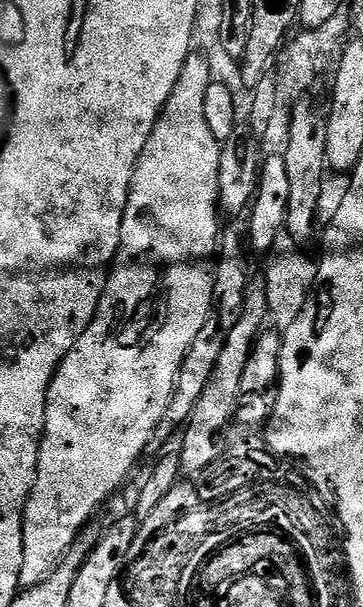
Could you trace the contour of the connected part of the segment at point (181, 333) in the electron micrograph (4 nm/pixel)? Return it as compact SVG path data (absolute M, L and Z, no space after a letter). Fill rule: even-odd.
M191 53L187 57L187 61L183 65L183 73L179 75L179 81L175 85L175 89L171 93L171 97L167 101L167 105L161 110L161 116L159 121L155 125L155 129L151 133L151 137L147 141L147 149L143 149L143 153L139 159L139 165L135 169L135 177L131 183L131 189L129 190L129 200L127 201L127 209L123 215L123 229L121 230L121 244L117 250L117 257L111 264L111 270L109 273L109 280L107 285L103 289L103 297L99 301L97 306L97 312L95 317L91 321L91 325L87 325L87 329L83 333L83 337L79 337L79 341L75 341L75 345L71 349L71 353L67 353L67 357L63 357L61 364L57 366L57 372L55 377L51 381L49 386L49 392L47 393L47 413L45 414L45 431L41 435L41 448L39 449L39 465L37 466L37 480L35 485L31 489L31 497L27 501L25 506L25 516L23 517L23 569L21 570L21 585L22 588L34 587L39 585L51 574L56 567L65 560L65 555L71 549L73 542L79 537L79 533L84 527L90 526L93 514L120 489L125 483L125 478L133 471L133 466L141 459L141 454L146 454L149 451L149 442L153 440L153 434L155 429L159 425L159 421L163 421L163 413L167 413L167 405L171 405L171 397L173 396L173 390L177 385L177 375L181 372L181 366L183 365L187 353L191 349L191 345L195 345L195 337L199 337L199 329L203 329L203 325L207 325L207 317L213 312L215 293L215 260L219 255L219 240L222 238L223 222L222 216L219 214L219 163L221 157L221 144L218 143L215 133L211 133L211 125L207 125L207 89L213 83L211 77L210 60L201 53Z

